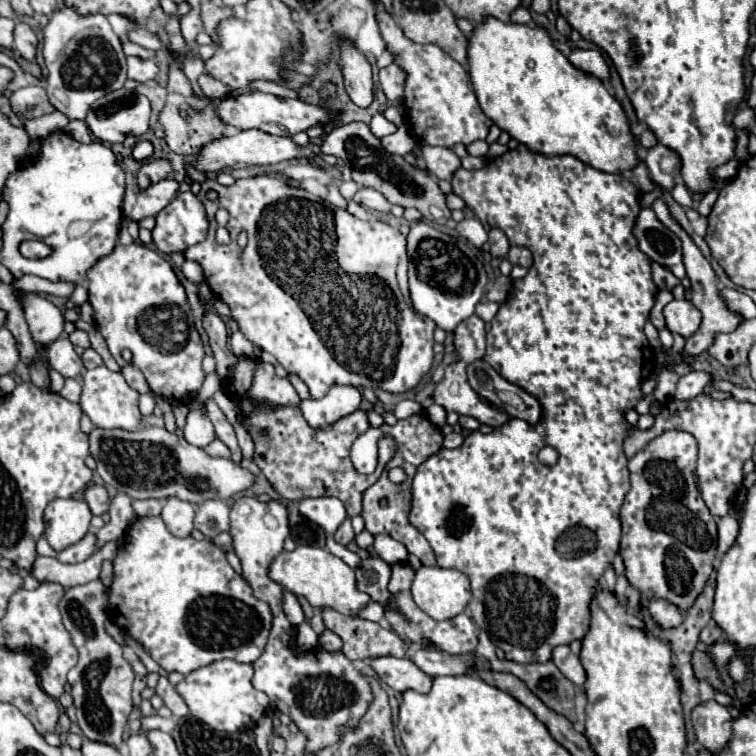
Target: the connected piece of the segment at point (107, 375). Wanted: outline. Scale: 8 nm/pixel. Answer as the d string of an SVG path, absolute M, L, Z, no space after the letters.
M95 367L91 371L85 371L79 407L95 427L137 431L141 427L141 413L139 413L137 401L139 401L139 393L127 385L121 373L109 371L107 367Z

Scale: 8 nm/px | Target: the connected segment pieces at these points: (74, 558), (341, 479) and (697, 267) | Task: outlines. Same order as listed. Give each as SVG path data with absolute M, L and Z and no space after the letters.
M89 531L81 541L63 549L57 555L57 559L63 563L79 563L79 561L85 561L87 557L91 557L95 551L97 551L97 537L95 537L95 533Z
M257 405L251 413L243 415L243 427L249 431L255 451L253 461L269 479L273 489L287 501L305 497L337 497L343 501L347 515L361 513L361 497L369 489L367 475L355 471L349 451L353 441L369 429L367 413L357 409L351 415L323 427L311 427L299 407L269 407Z
M655 199L653 211L655 211L655 215L659 217L659 221L661 221L663 225L667 225L671 231L675 231L675 235L679 235L679 239L683 241L683 263L685 263L685 269L687 269L687 277L691 279L691 285L693 285L691 303L693 303L693 305L701 311L701 315L703 315L703 321L701 321L701 327L697 329L697 333L685 341L685 351L691 353L691 355L699 355L699 353L707 351L707 349L713 345L715 335L719 335L719 333L729 333L729 331L737 329L737 325L743 321L743 315L733 313L733 311L727 307L727 303L721 299L719 289L717 289L717 275L715 275L715 271L711 269L711 265L709 265L709 261L703 257L703 253L697 249L697 245L693 243L693 239L691 239L691 237L677 225L677 221L671 217L671 213L669 213L669 209L667 209L667 205L665 205L663 199Z

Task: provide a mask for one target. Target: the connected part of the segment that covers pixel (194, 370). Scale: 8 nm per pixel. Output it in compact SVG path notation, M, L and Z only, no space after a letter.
M141 243L131 245L117 245L115 251L103 259L99 259L91 269L87 269L89 279L89 303L95 311L93 319L99 333L105 337L107 347L115 361L125 367L125 359L121 357L123 349L133 353L133 363L143 371L149 387L165 397L169 403L183 403L189 401L191 393L197 391L205 379L201 361L205 357L201 337L193 323L193 311L187 303L187 295L183 285L179 283L177 275L173 273L171 265L151 247Z

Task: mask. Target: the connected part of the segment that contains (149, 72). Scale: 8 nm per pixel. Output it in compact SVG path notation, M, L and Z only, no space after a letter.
M127 57L127 77L137 81L137 83L145 83L155 79L157 75L157 63L153 59L139 59L139 57Z

